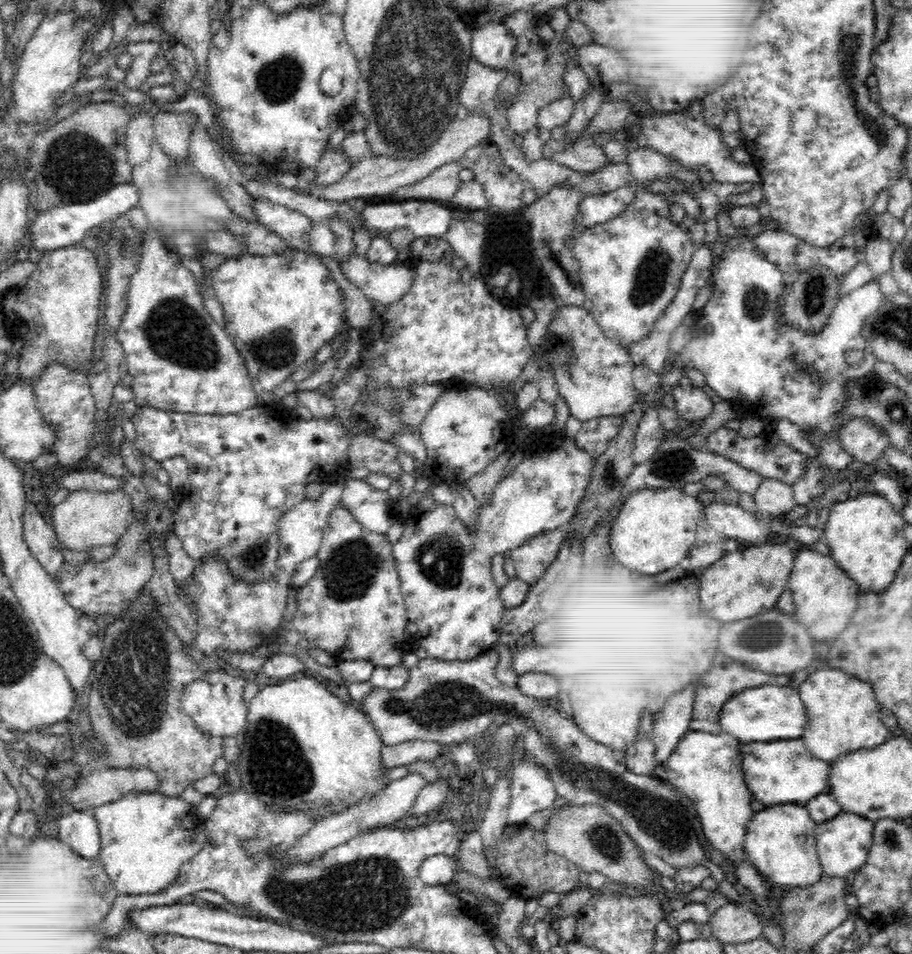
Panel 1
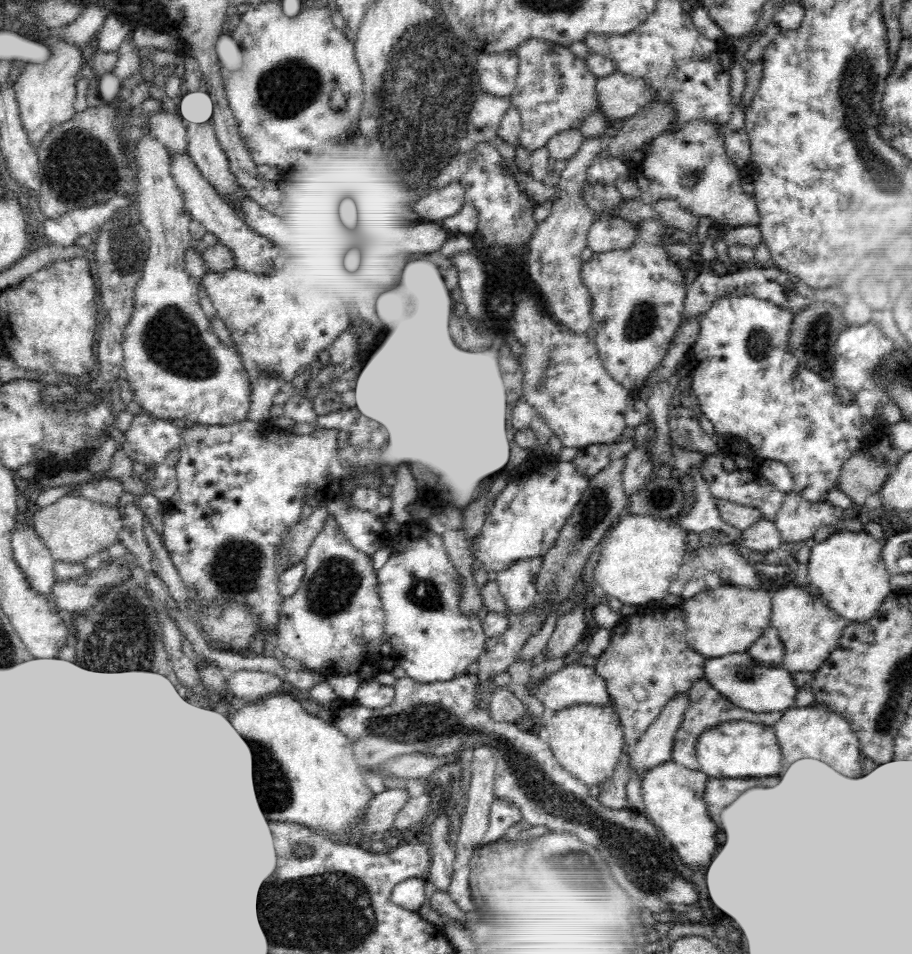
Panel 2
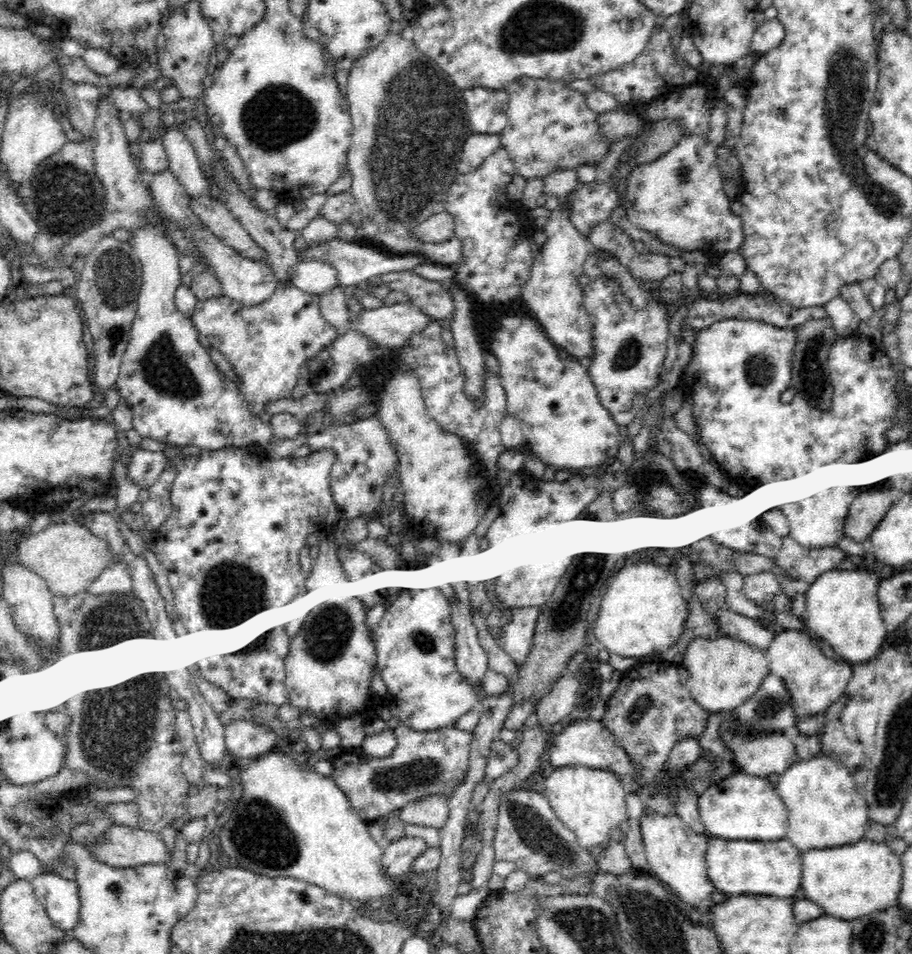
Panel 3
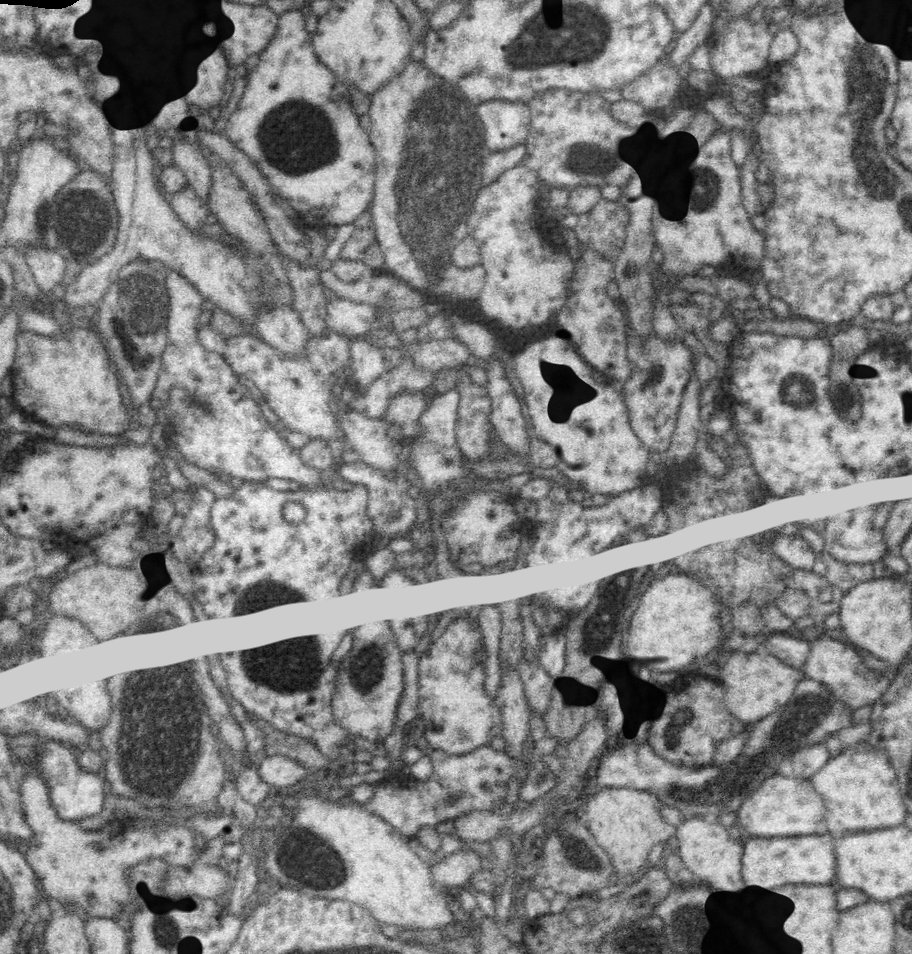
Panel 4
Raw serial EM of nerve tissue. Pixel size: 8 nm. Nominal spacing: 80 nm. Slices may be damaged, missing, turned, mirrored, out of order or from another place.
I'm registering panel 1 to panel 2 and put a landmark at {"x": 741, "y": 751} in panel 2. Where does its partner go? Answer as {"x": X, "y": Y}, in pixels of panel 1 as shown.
{"x": 764, "y": 716}

